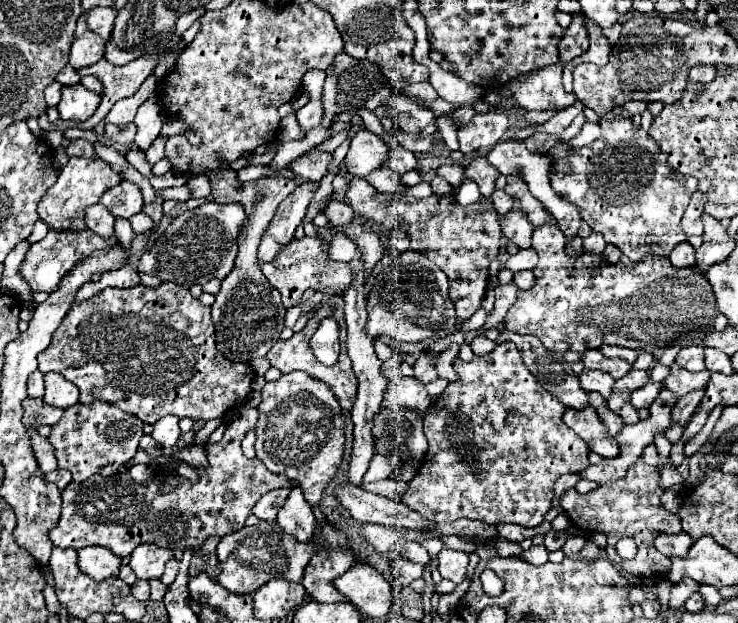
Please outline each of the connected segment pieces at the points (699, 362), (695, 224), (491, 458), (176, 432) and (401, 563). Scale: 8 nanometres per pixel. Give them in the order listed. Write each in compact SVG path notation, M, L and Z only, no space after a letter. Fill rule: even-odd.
M686 346L680 350L676 356L678 366L682 366L688 372L698 372L704 370L704 350L702 346Z
M696 192L684 212L684 218L681 219L681 227L685 234L690 236L702 236L702 212L704 212L706 196L702 192Z
M514 342L496 344L496 348L492 352L482 354L482 356L474 356L472 362L464 362L464 360L456 358L452 362L452 366L454 366L454 370L458 374L458 380L448 384L448 388L440 394L440 398L434 402L434 406L430 406L430 410L424 416L424 436L426 436L430 448L428 448L428 452L424 456L424 462L420 466L416 478L408 484L408 492L404 494L402 502L406 506L410 506L412 510L420 512L424 518L436 522L436 524L454 522L458 518L470 518L470 520L482 520L482 522L488 522L488 524L512 522L512 524L520 524L524 528L538 526L544 520L544 514L552 508L552 498L554 498L552 486L554 486L554 482L562 474L574 474L574 472L578 472L578 470L588 466L588 446L564 424L562 414L564 414L566 408L562 404L558 404L558 400L554 400L554 396L550 396L550 392L546 392L542 388L542 384L530 374L530 370L524 366L524 362L520 358L520 352L514 346Z
M162 416L152 430L152 438L160 444L160 446L174 446L178 436L180 436L180 426L178 426L178 418L176 416Z
M396 558L390 562L392 566L392 576L400 582L400 586L410 586L414 580L418 580L424 574L424 566L404 560L404 558Z

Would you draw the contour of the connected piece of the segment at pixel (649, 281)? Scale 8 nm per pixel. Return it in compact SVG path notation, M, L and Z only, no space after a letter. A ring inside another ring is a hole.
M558 226L550 228L536 228L532 234L532 246L540 256L536 268L533 270L535 284L528 290L518 290L516 302L510 306L504 326L510 332L518 334L532 334L540 338L544 348L552 352L578 352L584 354L586 350L600 348L604 344L618 344L632 348L636 352L650 352L658 354L676 342L686 332L708 328L716 318L716 298L714 290L704 272L696 266L690 268L674 268L668 258L644 256L640 262L632 262L628 258L620 258L618 264L610 264L600 254L584 252L578 258L570 258L564 252L566 236Z

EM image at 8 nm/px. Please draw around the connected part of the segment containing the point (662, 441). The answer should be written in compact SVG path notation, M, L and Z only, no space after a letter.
M658 432L656 434L656 438L654 438L654 446L658 448L658 452L660 452L660 466L664 464L664 460L670 456L670 442L666 440L666 436L664 436L664 432Z

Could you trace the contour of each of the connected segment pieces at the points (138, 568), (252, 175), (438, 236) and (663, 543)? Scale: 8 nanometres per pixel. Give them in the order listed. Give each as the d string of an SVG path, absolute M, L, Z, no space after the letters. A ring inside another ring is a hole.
M140 544L138 548L134 548L130 556L130 568L134 570L136 578L144 580L160 578L164 572L164 564L170 558L172 558L170 548L160 548L156 544Z
M264 164L264 166L246 166L246 168L238 170L238 178L244 180L244 182L246 180L258 180L262 176L272 176L272 174L276 174L276 170L270 168L268 164Z
M354 176L346 190L344 200L358 216L374 220L376 224L384 226L388 232L394 232L398 226L406 226L406 236L410 238L410 250L422 252L430 258L440 270L446 272L450 280L450 300L456 308L458 322L468 320L486 294L488 286L488 266L498 256L502 248L502 228L498 222L498 212L492 208L490 198L480 198L474 204L462 206L454 192L448 194L432 194L430 198L400 198L394 202L378 202L374 196L374 188L364 180Z
M660 532L656 536L656 548L664 554L664 556L686 556L686 548L690 548L694 540L690 538L690 534L686 532L678 532L678 534L666 534Z

